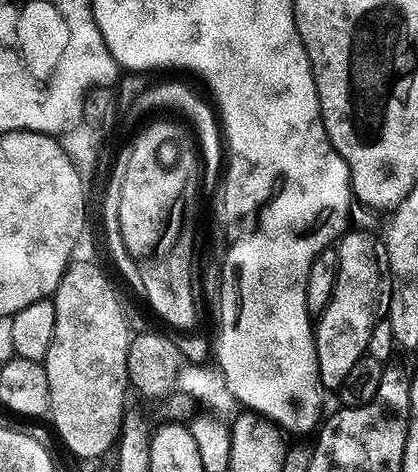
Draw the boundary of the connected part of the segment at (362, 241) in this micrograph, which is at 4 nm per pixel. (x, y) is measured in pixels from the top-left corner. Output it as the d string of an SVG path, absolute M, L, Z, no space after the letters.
M348 231L337 242L339 251L339 264L335 270L335 286L333 295L325 307L323 313L318 314L314 322L315 350L317 351L317 367L319 378L324 390L338 390L344 379L353 371L353 363L361 359L367 353L369 335L373 335L373 327L378 321L384 320L387 308L391 302L391 268L389 267L389 255L386 244L379 241L371 233L354 233Z

